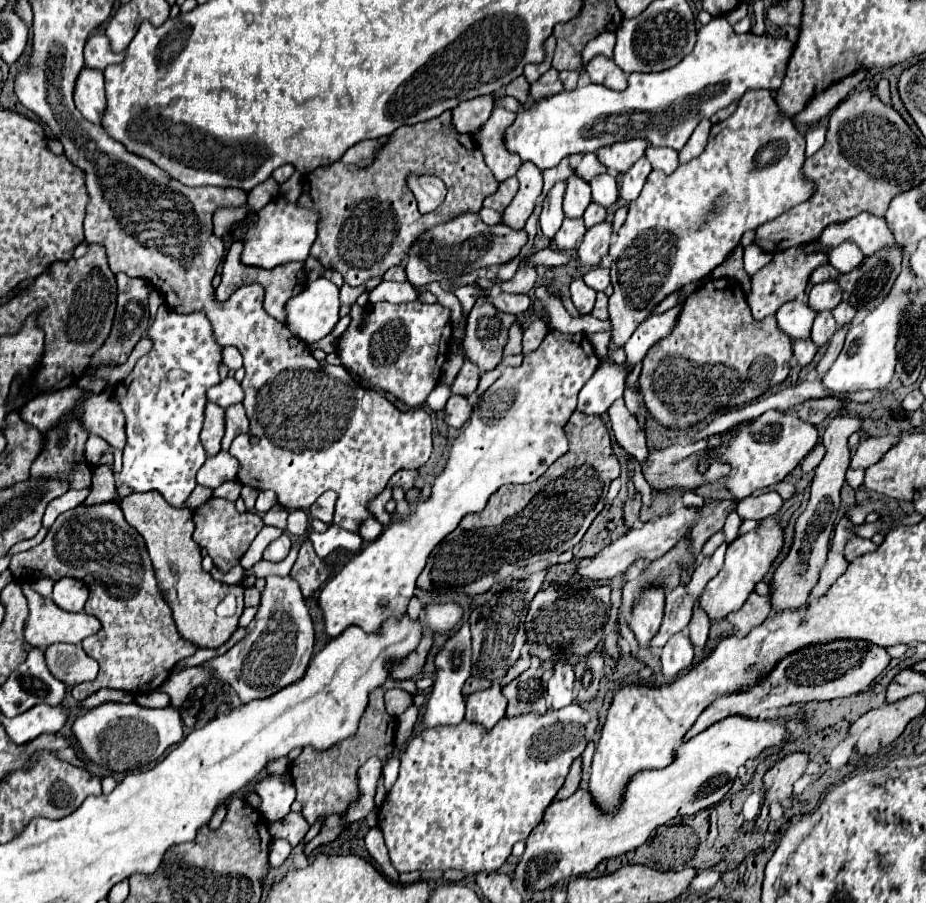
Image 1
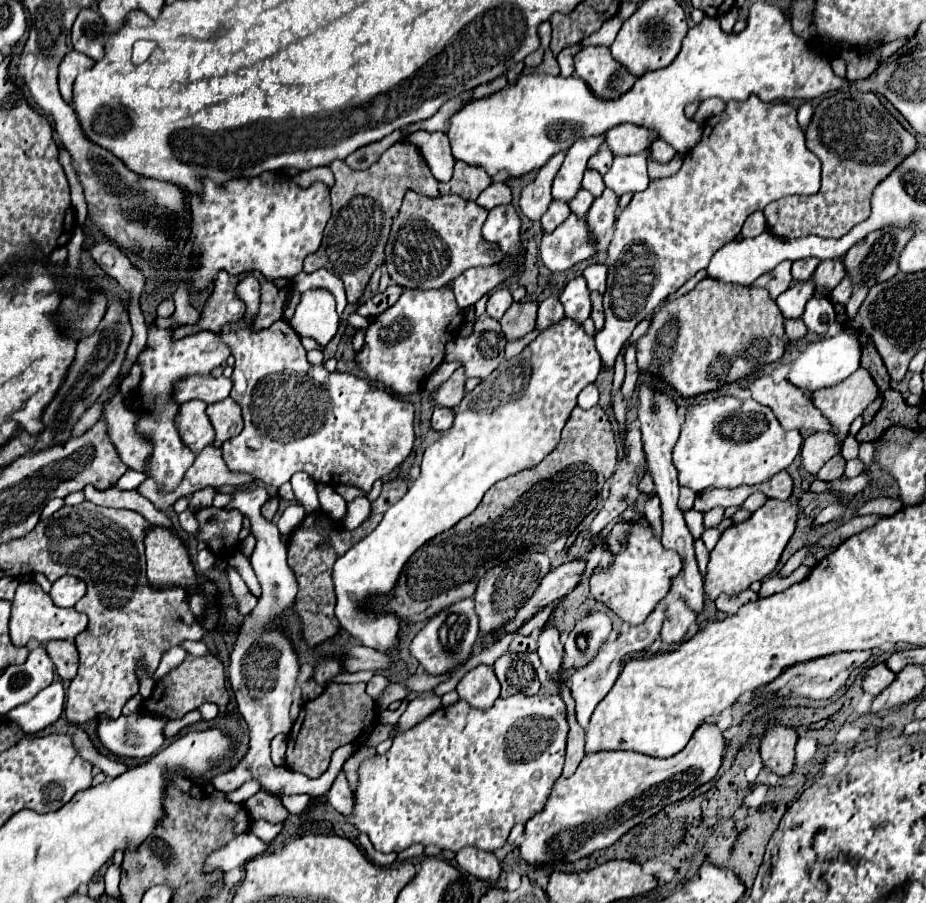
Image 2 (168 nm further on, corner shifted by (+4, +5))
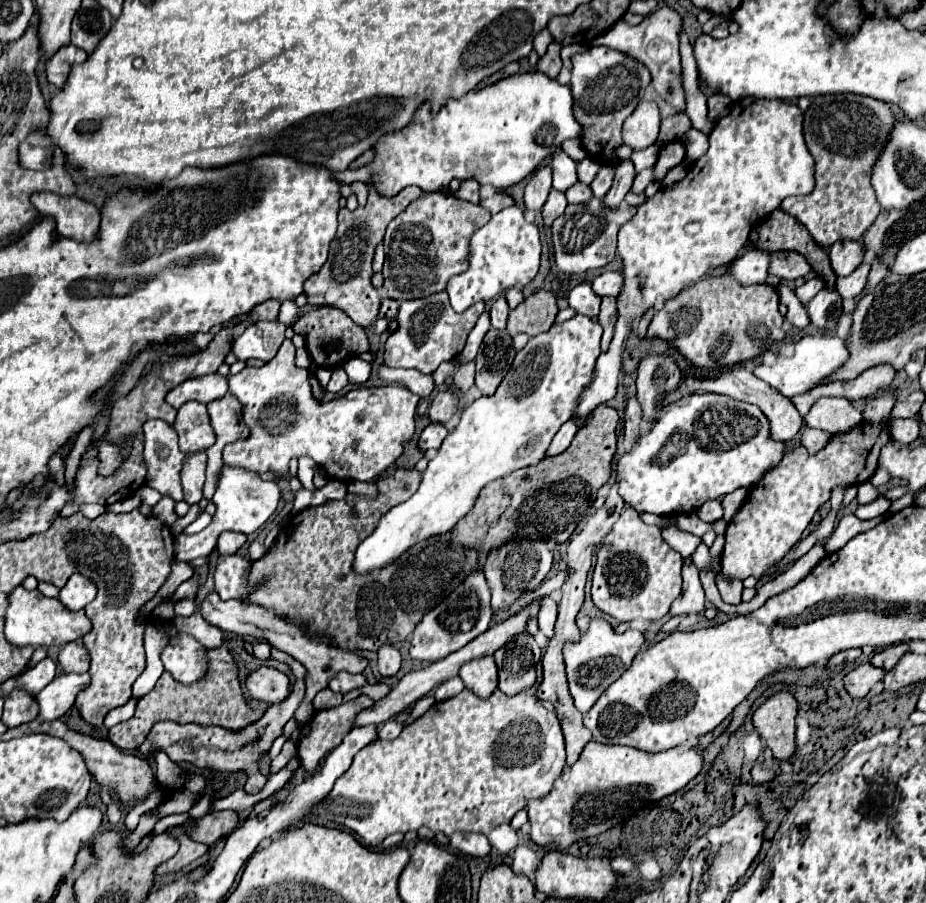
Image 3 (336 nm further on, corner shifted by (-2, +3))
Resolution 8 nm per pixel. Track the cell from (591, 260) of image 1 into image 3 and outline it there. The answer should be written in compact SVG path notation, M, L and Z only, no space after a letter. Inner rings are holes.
M622 158L622 162L616 168L616 176L614 176L614 184L610 188L610 192L602 198L604 206L608 208L618 208L620 202L624 200L624 196L630 192L632 188L632 180L634 180L634 170L632 170L632 162L630 158Z

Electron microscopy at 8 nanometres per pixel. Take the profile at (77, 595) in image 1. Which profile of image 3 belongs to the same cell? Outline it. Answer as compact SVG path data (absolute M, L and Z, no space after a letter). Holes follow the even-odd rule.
M74 574L66 582L66 586L60 590L58 600L68 610L82 610L86 604L90 604L96 598L96 586L86 576Z

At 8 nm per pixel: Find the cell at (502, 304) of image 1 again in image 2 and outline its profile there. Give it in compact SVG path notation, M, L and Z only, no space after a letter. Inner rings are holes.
M498 288L490 294L488 298L488 304L486 304L486 312L494 318L494 320L500 320L504 316L504 312L510 308L512 304L512 294L508 288Z

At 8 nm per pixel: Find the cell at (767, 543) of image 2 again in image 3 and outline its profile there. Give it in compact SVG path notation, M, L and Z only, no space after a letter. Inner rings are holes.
M860 424L846 434L836 434L814 456L804 446L796 446L784 454L780 466L774 466L726 528L726 544L720 560L718 576L732 580L746 580L754 576L762 580L768 570L778 564L790 548L802 538L802 532L812 522L814 512L830 498L830 490L840 484L862 484L870 480L878 466L880 448L890 440L888 424Z

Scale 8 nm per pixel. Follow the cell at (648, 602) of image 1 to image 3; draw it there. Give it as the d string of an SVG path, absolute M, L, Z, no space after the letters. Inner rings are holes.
M630 506L624 508L622 516L614 524L612 532L606 536L602 548L596 554L594 582L592 582L592 600L608 616L618 622L632 620L658 620L668 614L672 602L682 594L682 556L674 552L660 536L658 526L648 526L638 518L638 512Z

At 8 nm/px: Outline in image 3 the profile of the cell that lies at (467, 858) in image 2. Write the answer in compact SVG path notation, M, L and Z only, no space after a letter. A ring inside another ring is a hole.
M454 834L450 838L450 848L474 858L486 858L492 850L488 838L482 834Z

